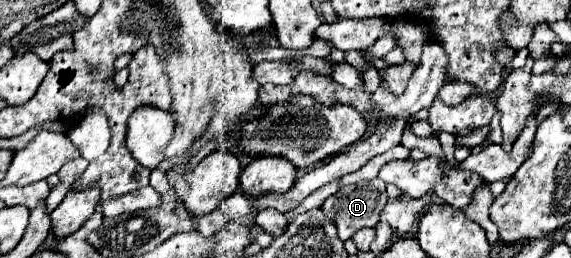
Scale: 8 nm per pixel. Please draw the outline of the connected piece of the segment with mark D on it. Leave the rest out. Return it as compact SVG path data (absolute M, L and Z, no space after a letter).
M375 178L341 188L337 194L329 196L321 210L337 226L339 240L349 240L359 228L375 228L379 214L387 204L385 182Z

